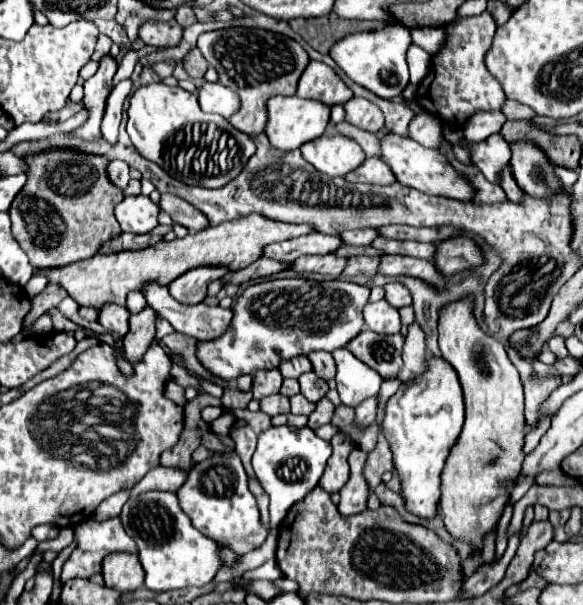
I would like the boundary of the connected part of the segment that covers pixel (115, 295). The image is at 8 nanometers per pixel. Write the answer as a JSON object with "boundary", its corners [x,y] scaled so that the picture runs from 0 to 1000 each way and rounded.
{"boundary":[[[436,352],[436,355],[398,362],[367,375],[353,375],[340,385],[322,385],[319,392],[298,395],[295,402],[271,398],[268,405],[250,412],[209,415],[199,421],[161,421],[154,428],[120,435],[103,445],[69,448],[69,451],[82,455],[89,468],[106,471],[134,504],[175,511],[182,501],[216,504],[216,488],[223,481],[247,481],[247,471],[254,468],[292,471],[302,458],[316,455],[319,448],[333,441],[388,441],[395,448],[419,445],[422,438],[449,425],[453,408],[477,398],[528,388],[535,382],[539,375],[532,375],[528,369],[518,369],[518,372],[484,369],[484,365],[467,365],[460,359]]]}

